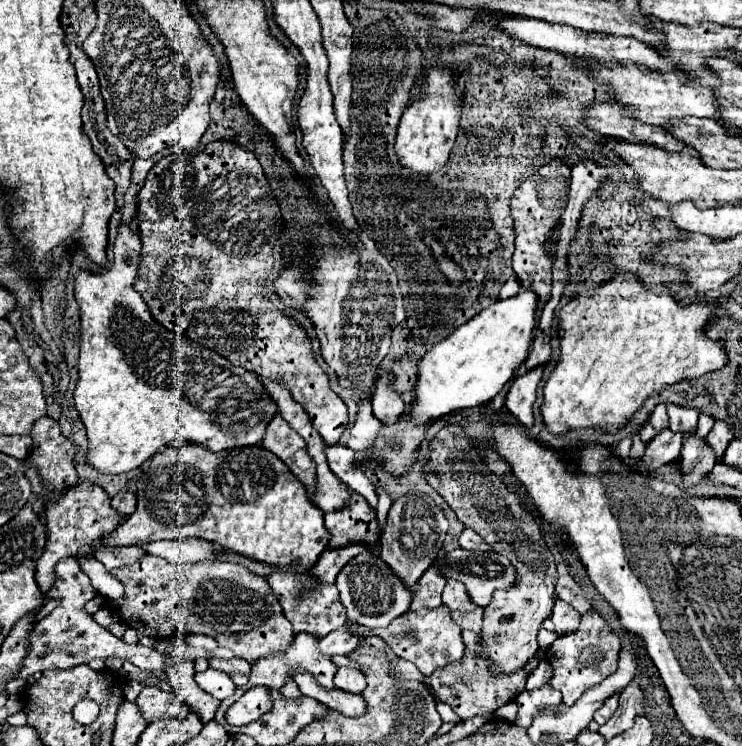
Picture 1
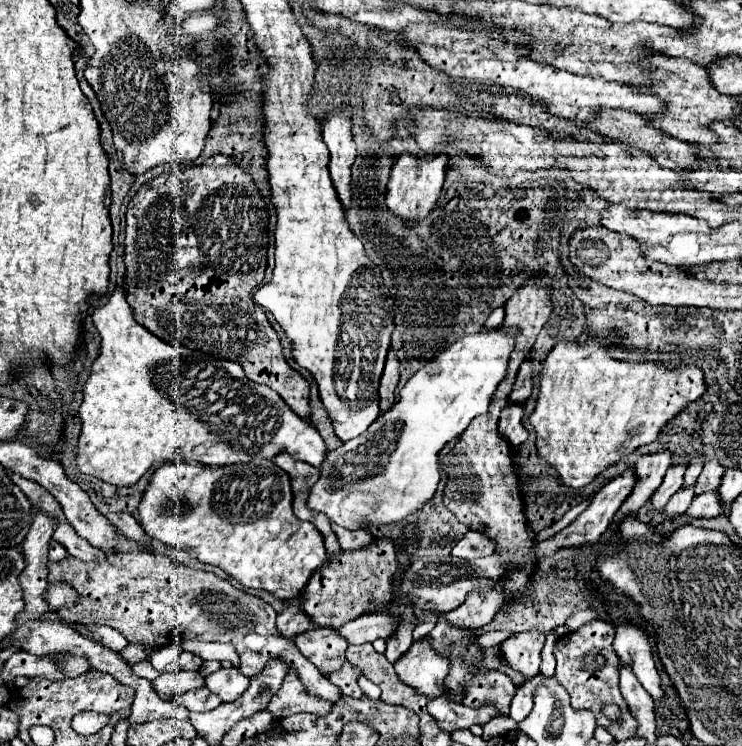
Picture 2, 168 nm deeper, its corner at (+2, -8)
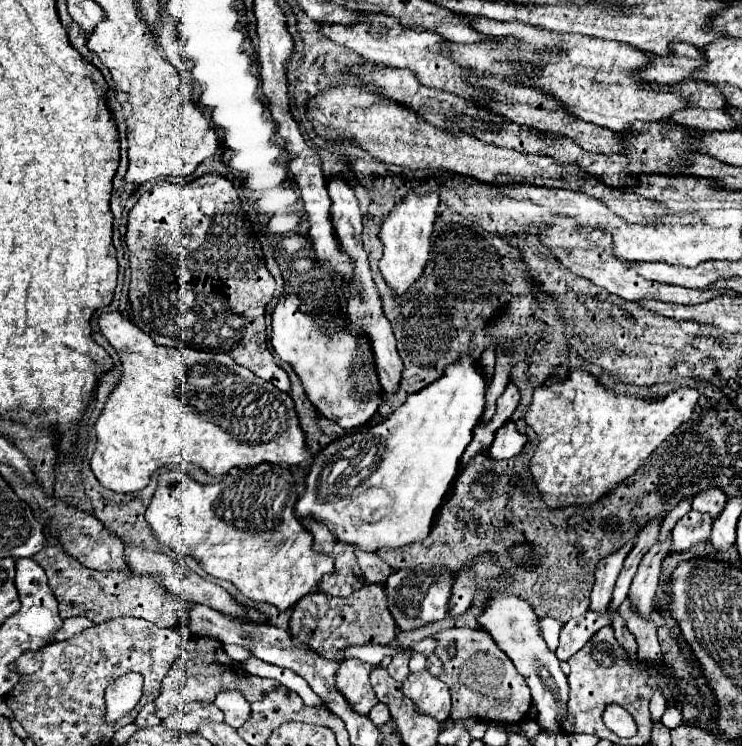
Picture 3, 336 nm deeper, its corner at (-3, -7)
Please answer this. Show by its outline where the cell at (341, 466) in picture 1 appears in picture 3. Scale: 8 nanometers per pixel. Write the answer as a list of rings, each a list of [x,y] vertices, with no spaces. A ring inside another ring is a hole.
[[[121,313],[103,315],[99,327],[123,365],[123,377],[95,423],[97,449],[91,457],[91,469],[103,487],[115,493],[135,493],[147,487],[157,469],[185,463],[193,463],[209,475],[225,475],[231,467],[259,463],[299,465],[311,459],[305,449],[305,433],[297,423],[293,399],[249,369],[235,365],[227,353],[157,347],[147,333]]]

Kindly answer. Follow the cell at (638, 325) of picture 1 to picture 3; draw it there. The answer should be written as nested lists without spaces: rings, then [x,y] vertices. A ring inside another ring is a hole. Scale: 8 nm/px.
[[[579,369],[571,371],[567,377],[559,377],[557,383],[543,383],[535,389],[533,401],[525,413],[525,423],[537,433],[539,445],[531,457],[529,471],[533,475],[533,485],[541,493],[541,499],[549,509],[569,507],[569,505],[591,505],[599,503],[615,491],[627,477],[631,477],[643,461],[657,449],[683,421],[691,417],[693,407],[697,405],[699,393],[695,389],[677,389],[665,399],[635,399],[635,397],[617,397],[611,391],[605,391],[589,373]]]

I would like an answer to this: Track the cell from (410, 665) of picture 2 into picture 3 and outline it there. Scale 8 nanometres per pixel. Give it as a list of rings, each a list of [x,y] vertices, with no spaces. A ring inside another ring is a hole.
[[[427,671],[411,673],[403,683],[403,693],[415,703],[419,713],[427,713],[439,723],[449,719],[449,711],[451,711],[449,687],[431,673]]]

